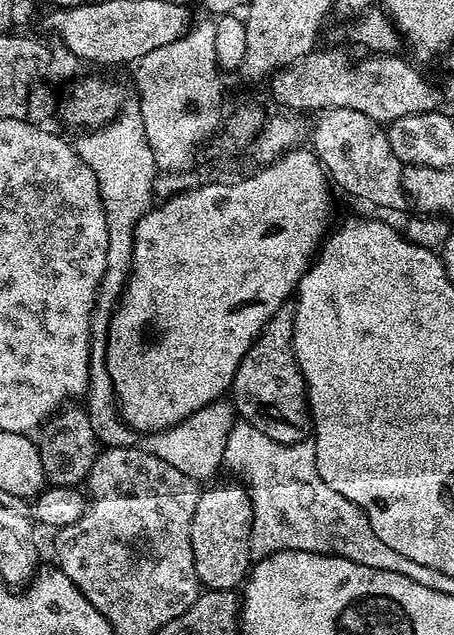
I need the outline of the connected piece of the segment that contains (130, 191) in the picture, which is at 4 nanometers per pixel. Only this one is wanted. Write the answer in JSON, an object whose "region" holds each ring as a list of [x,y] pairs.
{"region":[[[124,104],[121,112],[109,124],[80,133],[83,134],[74,138],[73,144],[93,175],[97,175],[107,212],[105,223],[109,229],[109,251],[105,255],[107,270],[95,296],[95,309],[91,312],[91,383],[85,394],[85,405],[95,423],[95,436],[100,442],[115,447],[126,442],[123,440],[129,434],[129,429],[118,416],[111,417],[111,409],[113,413],[117,398],[107,370],[107,327],[127,286],[127,276],[131,274],[135,228],[153,205],[151,196],[155,193],[157,170],[153,151],[149,151],[149,139],[145,139],[145,123],[141,123],[138,104]]]}

